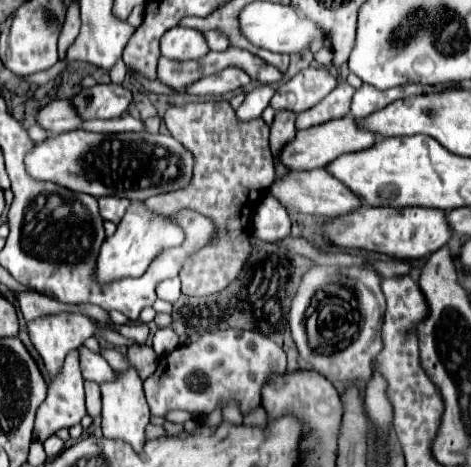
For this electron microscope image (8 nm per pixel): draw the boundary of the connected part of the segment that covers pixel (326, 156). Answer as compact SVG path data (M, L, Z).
M341 117L341 119L327 121L319 127L311 127L307 131L297 131L295 143L291 143L291 147L287 147L287 151L283 151L283 163L287 163L287 167L295 167L295 171L297 169L307 171L307 169L319 169L319 167L325 169L337 157L341 157L345 153L365 151L365 149L373 147L375 143L377 143L375 133L361 129L353 117Z

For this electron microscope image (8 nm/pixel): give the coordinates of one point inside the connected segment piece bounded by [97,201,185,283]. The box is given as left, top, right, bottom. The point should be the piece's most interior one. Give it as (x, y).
(142, 235)

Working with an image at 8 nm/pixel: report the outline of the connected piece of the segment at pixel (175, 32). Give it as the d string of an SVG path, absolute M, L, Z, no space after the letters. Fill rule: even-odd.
M173 27L161 39L161 53L175 61L199 59L209 51L203 35L189 27Z

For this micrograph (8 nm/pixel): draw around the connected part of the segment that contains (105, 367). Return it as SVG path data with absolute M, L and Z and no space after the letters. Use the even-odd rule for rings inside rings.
M81 347L79 351L81 351L81 371L87 381L95 381L99 385L115 381L115 371L99 353L87 351L87 347Z

